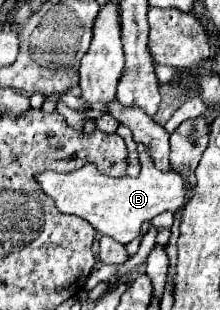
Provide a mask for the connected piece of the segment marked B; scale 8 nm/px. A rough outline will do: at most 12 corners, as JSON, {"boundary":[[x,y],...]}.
{"boundary":[[145,148],[137,178],[37,174],[59,212],[129,244],[191,196]]}

